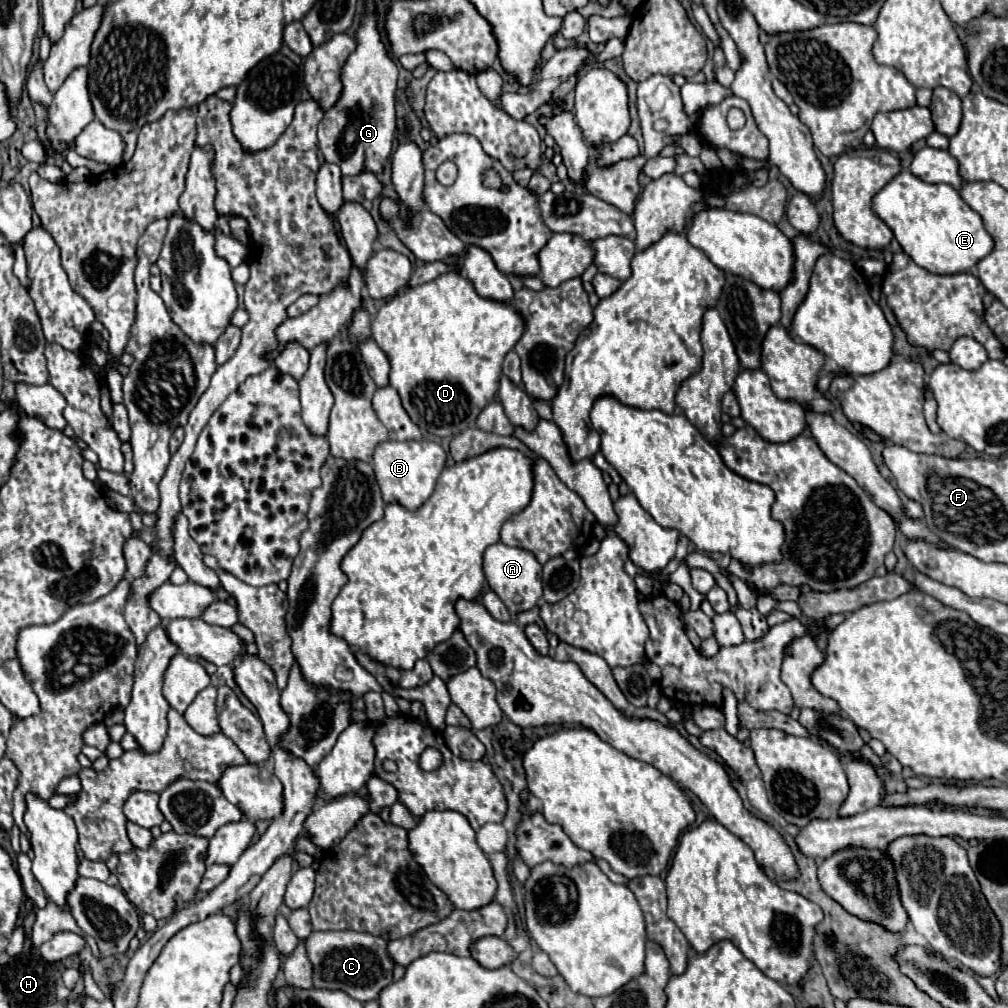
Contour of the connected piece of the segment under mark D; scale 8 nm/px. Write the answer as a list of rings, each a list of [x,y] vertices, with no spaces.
[[[459,272],[441,274],[437,280],[393,296],[379,308],[371,324],[371,336],[391,364],[389,384],[399,392],[405,412],[423,436],[431,434],[439,438],[451,438],[475,426],[481,408],[497,394],[503,358],[521,338],[523,330],[523,318],[513,306],[477,296],[473,284]]]

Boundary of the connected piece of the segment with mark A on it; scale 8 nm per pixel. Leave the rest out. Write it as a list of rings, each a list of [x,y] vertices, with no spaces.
[[[503,542],[489,546],[483,554],[483,572],[485,572],[489,588],[503,600],[503,604],[511,612],[531,610],[533,606],[537,606],[539,598],[543,596],[541,564],[537,562],[537,558],[531,552],[523,548],[511,548],[511,546],[505,546]]]

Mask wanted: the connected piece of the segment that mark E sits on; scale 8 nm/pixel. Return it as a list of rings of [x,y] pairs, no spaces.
[[[899,172],[883,190],[879,190],[873,198],[873,212],[893,230],[897,242],[901,244],[903,252],[911,256],[911,260],[933,272],[933,274],[957,274],[971,270],[979,260],[983,260],[993,250],[993,240],[983,228],[981,216],[973,212],[959,192],[949,184],[929,184],[921,178],[913,176],[911,172]]]

